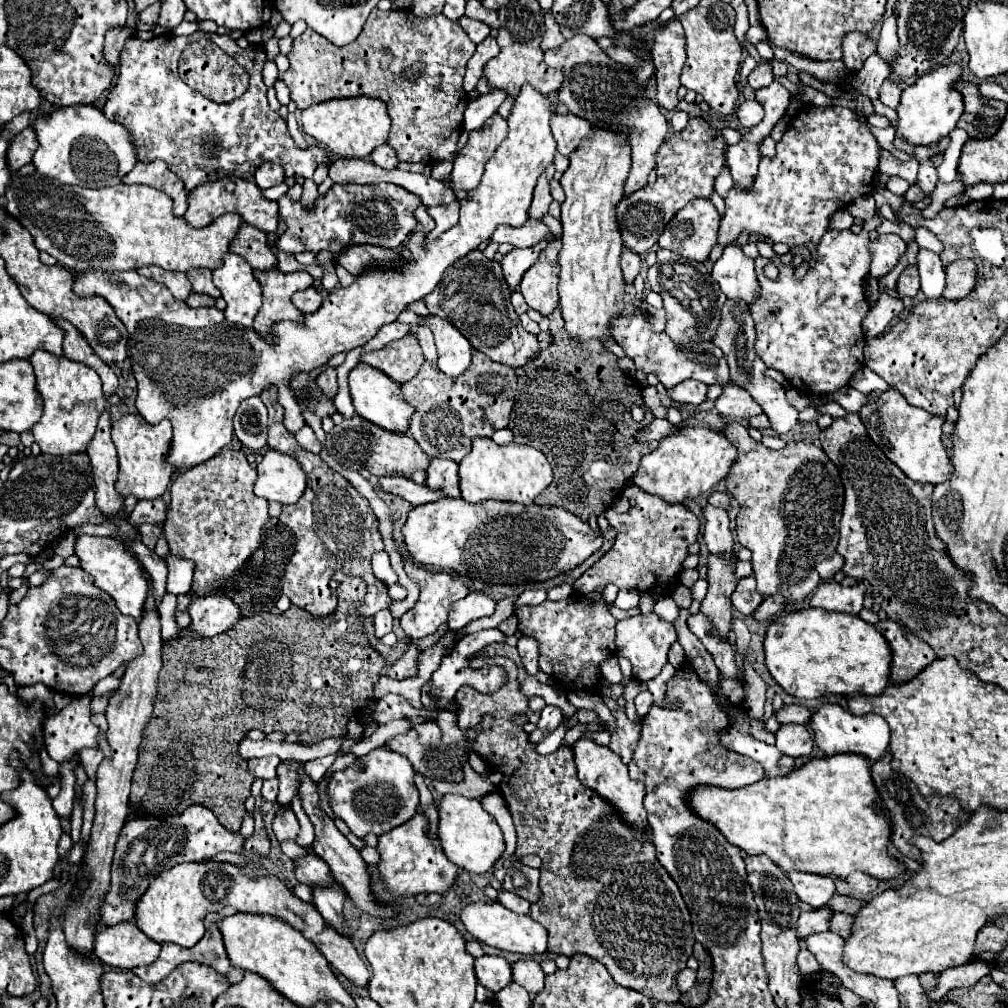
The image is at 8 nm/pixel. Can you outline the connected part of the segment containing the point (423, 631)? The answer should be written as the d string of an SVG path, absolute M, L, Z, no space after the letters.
M405 559L405 571L409 575L409 579L419 587L419 599L417 603L413 605L413 609L409 609L399 621L401 621L401 627L403 631L411 637L411 639L421 639L421 637L427 637L427 635L433 635L443 623L447 623L447 613L449 613L449 607L451 603L467 597L469 589L465 587L465 583L461 579L455 579L451 577L449 573L433 573L433 571L427 571L423 567L419 567L415 561L411 559Z

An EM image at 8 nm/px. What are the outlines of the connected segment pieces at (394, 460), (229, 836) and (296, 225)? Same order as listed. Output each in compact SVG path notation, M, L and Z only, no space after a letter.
M359 415L343 421L341 425L335 425L327 433L327 453L343 469L361 471L365 465L375 477L393 477L393 475L411 477L415 469L427 469L429 465L429 457L419 449L413 437L409 437L407 433L401 433L401 435L387 433L385 429L371 425L371 421L361 419Z
M191 805L183 815L149 819L129 815L121 829L115 859L111 867L111 889L101 905L101 919L107 925L121 921L133 921L135 905L147 891L147 885L165 869L171 869L185 861L207 861L219 851L241 851L245 839L241 833L227 833L219 825L217 817L201 805Z
M391 183L333 185L325 197L317 199L315 209L311 211L305 211L301 203L293 203L287 197L281 197L277 203L281 217L287 225L287 231L277 241L279 249L287 253L319 253L323 249L329 249L335 255L353 243L369 243L387 249L397 249L405 241L405 237L415 229L413 211L417 209L417 205L421 205L419 197Z

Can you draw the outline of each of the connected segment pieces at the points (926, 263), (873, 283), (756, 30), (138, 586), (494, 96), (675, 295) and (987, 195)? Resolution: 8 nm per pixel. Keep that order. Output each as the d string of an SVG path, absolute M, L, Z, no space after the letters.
M919 249L917 269L921 277L921 291L927 299L939 299L945 289L945 269L937 253L929 249Z
M867 277L867 281L865 281L865 293L867 293L867 303L873 307L877 303L877 299L879 299L879 283L877 283L877 279Z
M757 25L757 27L749 27L749 31L745 33L745 39L747 39L751 45L757 45L759 41L767 41L769 37L767 37L765 29L763 29L761 25Z
M79 535L75 541L75 555L81 561L79 567L93 577L95 587L107 591L115 599L119 611L135 619L143 615L143 601L147 597L147 579L141 573L141 563L135 557L131 557L123 549L123 545L119 545L119 541L115 541L113 537Z
M491 89L485 95L479 95L477 99L471 99L465 115L463 115L463 129L465 131L473 131L479 129L479 125L483 125L483 121L487 121L497 109L499 105L505 101L507 93L501 89Z
M657 249L657 263L647 271L647 283L651 291L663 297L663 309L667 311L665 333L677 343L711 341L719 327L719 313L725 303L725 293L713 281L703 263L679 257L667 249Z
M975 185L975 189L965 189L965 193L975 199L991 199L993 197L993 185Z

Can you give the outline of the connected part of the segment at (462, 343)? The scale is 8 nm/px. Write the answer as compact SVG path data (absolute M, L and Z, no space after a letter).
M411 310L403 311L397 321L407 324L425 325L433 331L435 337L435 345L437 345L437 355L439 355L439 369L447 375L459 375L467 369L473 349L471 343L447 321L443 321L441 317L429 315L425 319L419 319Z

